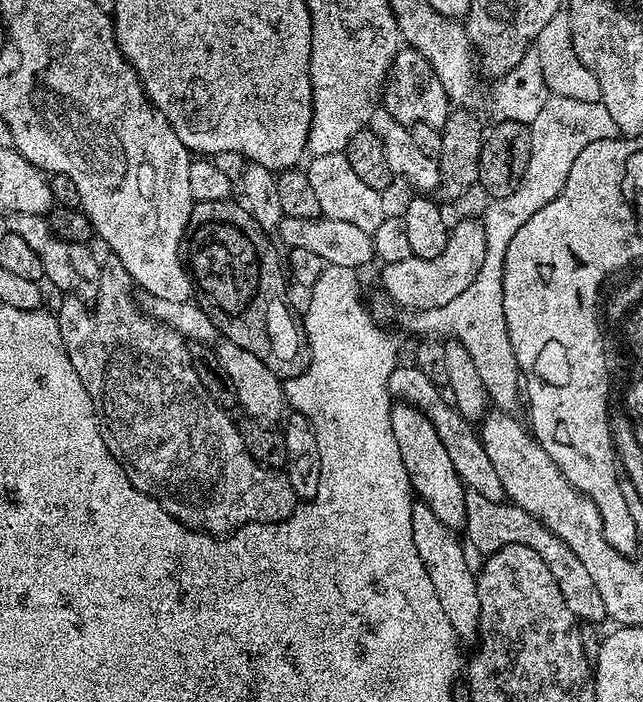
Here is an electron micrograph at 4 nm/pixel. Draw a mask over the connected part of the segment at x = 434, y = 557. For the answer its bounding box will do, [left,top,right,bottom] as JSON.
[410,502,480,642]

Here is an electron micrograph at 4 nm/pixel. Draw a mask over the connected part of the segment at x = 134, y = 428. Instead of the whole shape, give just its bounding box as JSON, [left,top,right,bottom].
[54,258,298,536]

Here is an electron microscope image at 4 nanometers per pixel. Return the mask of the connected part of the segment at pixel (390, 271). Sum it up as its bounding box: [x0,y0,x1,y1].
[379,220,486,313]

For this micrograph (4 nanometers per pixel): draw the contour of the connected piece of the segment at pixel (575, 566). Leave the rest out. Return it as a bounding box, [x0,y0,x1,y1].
[462,491,606,625]

